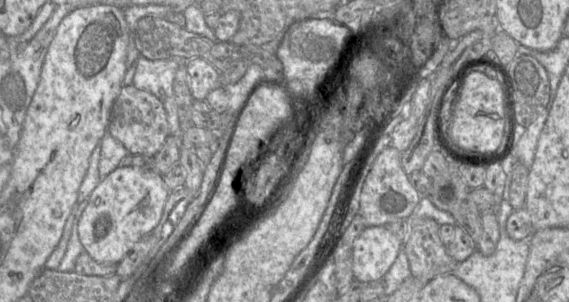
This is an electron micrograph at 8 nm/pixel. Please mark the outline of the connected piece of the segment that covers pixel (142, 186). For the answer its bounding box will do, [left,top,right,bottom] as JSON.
[78,166,170,264]

